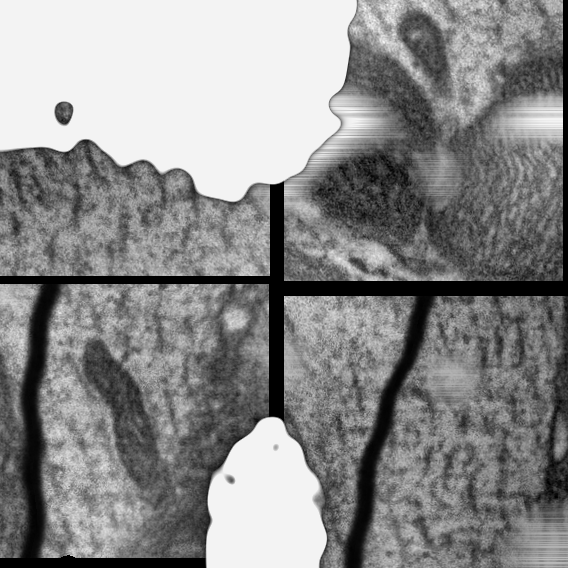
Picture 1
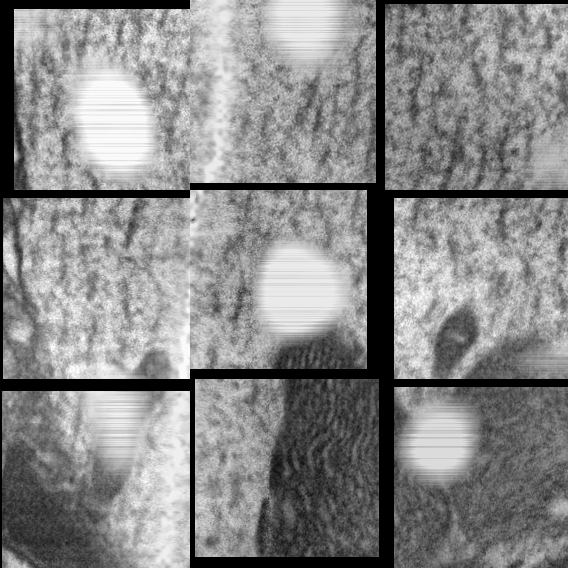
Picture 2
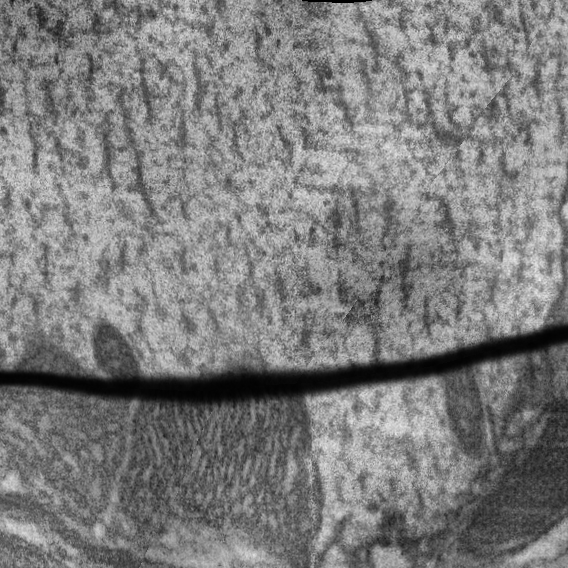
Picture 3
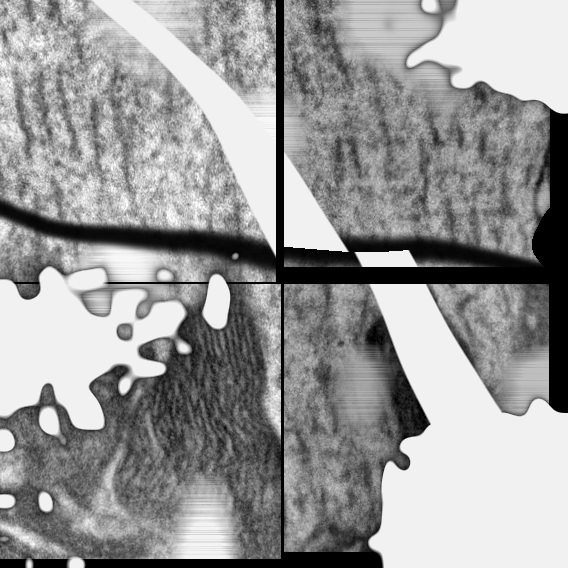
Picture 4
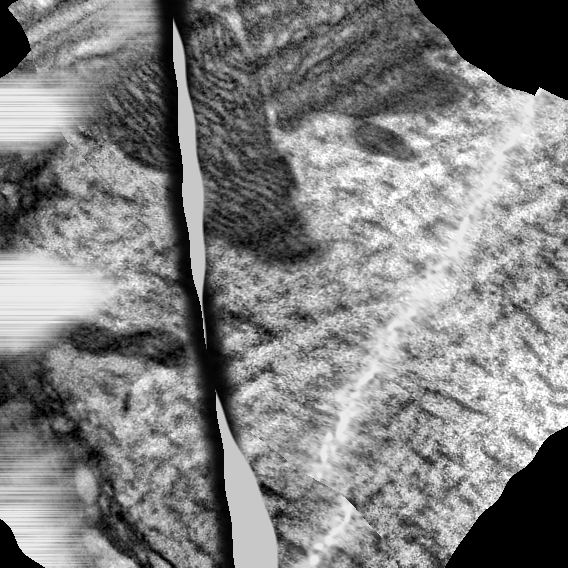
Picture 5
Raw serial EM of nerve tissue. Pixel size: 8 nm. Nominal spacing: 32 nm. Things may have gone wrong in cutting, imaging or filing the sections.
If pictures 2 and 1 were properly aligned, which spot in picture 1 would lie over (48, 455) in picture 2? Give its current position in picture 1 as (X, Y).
(201, 439)

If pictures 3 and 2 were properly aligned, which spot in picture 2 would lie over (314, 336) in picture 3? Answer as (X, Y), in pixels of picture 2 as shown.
(232, 288)

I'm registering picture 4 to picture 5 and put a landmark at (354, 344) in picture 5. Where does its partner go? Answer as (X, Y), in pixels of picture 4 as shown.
(237, 220)

